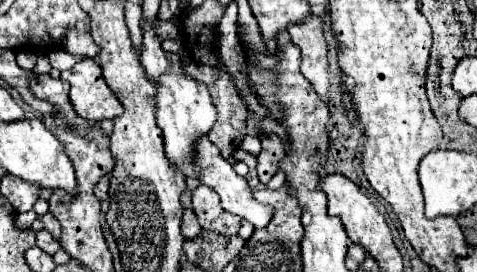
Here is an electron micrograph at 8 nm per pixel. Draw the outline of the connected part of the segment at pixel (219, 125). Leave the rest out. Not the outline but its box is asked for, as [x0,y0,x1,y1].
[183,62,247,154]

